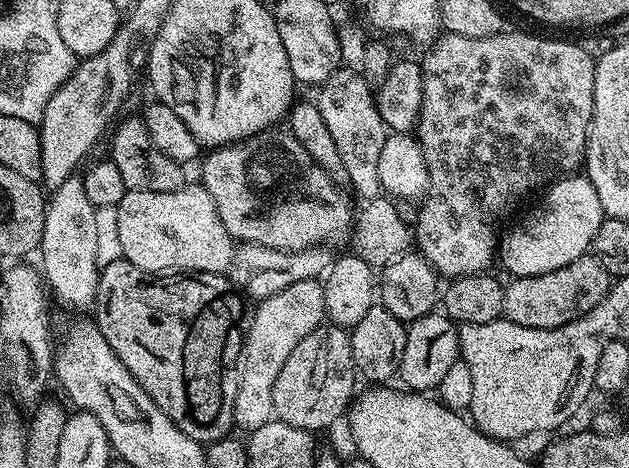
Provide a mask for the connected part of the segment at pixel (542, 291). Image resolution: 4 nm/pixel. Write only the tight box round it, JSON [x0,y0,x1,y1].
[503,252,611,329]

